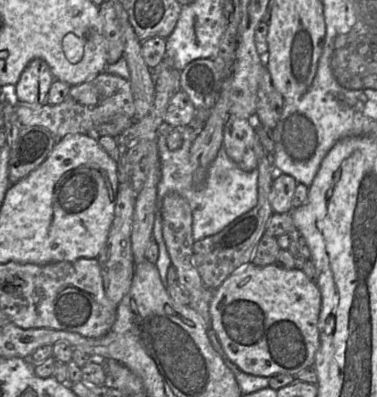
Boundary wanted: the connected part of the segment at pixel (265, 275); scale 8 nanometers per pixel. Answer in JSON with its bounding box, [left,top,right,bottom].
[209,262,321,377]

